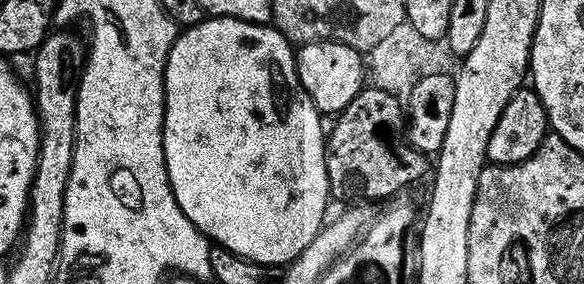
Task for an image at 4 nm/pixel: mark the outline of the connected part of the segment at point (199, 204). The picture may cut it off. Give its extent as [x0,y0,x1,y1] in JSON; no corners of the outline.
[162,16,331,267]

